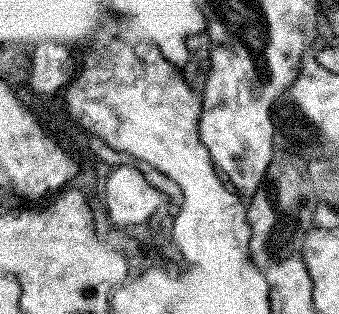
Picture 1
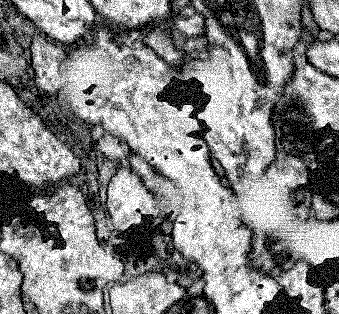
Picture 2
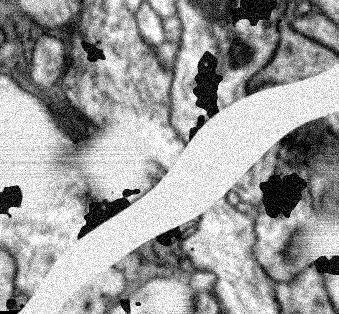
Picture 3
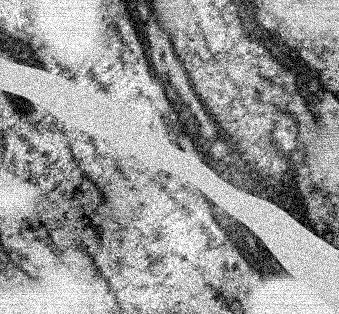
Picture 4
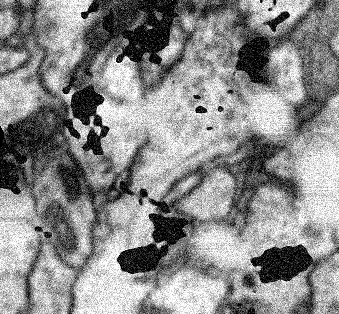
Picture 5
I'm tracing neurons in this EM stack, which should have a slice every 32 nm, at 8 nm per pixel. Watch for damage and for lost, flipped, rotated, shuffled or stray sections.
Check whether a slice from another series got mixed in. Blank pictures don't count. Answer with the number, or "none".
4

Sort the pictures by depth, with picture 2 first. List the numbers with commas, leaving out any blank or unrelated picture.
2, 1, 5, 3

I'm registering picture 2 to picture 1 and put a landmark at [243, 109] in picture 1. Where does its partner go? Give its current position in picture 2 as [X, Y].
[244, 113]

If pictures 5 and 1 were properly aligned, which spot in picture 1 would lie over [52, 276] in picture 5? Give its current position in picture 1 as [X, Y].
[288, 277]

